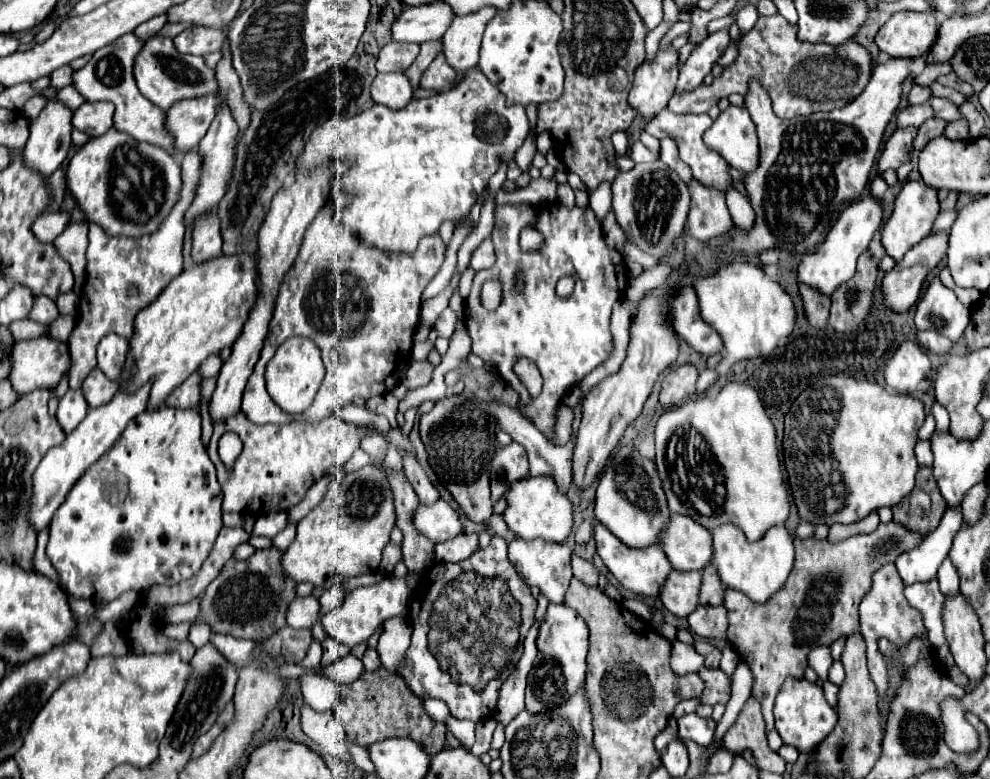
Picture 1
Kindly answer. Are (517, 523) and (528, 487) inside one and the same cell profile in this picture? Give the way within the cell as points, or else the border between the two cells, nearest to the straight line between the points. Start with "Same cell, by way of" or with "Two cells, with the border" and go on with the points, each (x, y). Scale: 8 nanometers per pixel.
Same cell, by way of (519, 526), (536, 505)

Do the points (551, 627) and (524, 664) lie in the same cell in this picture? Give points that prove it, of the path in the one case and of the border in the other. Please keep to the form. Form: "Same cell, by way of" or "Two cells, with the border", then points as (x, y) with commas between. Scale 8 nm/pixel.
Two cells, with the border (525, 709), (525, 689), (528, 674), (537, 656), (536, 640), (541, 621)

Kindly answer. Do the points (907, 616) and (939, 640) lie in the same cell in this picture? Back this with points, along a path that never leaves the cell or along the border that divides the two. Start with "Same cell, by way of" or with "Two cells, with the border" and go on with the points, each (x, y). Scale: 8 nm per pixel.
Two cells, with the border (905, 587), (905, 595), (908, 599), (908, 602), (914, 608), (916, 608), (916, 610), (920, 611), (922, 622), (924, 623), (927, 632), (926, 639)

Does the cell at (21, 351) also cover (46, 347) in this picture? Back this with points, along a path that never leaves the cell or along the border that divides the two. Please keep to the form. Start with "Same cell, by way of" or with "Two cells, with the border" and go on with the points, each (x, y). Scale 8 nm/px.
Same cell, by way of (33, 347)

